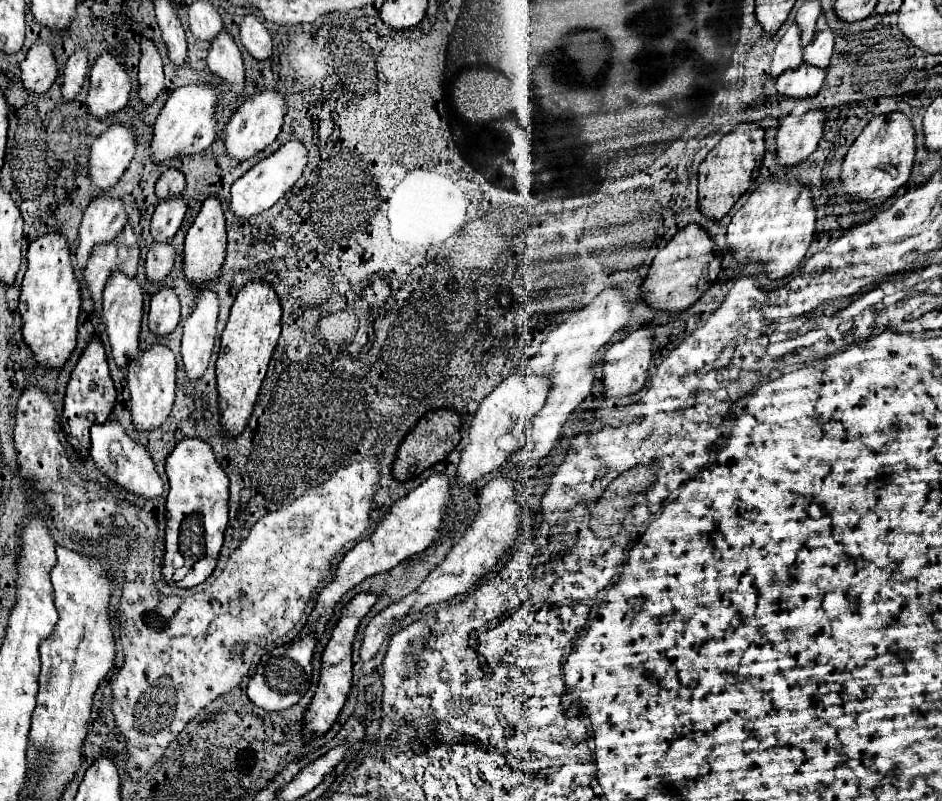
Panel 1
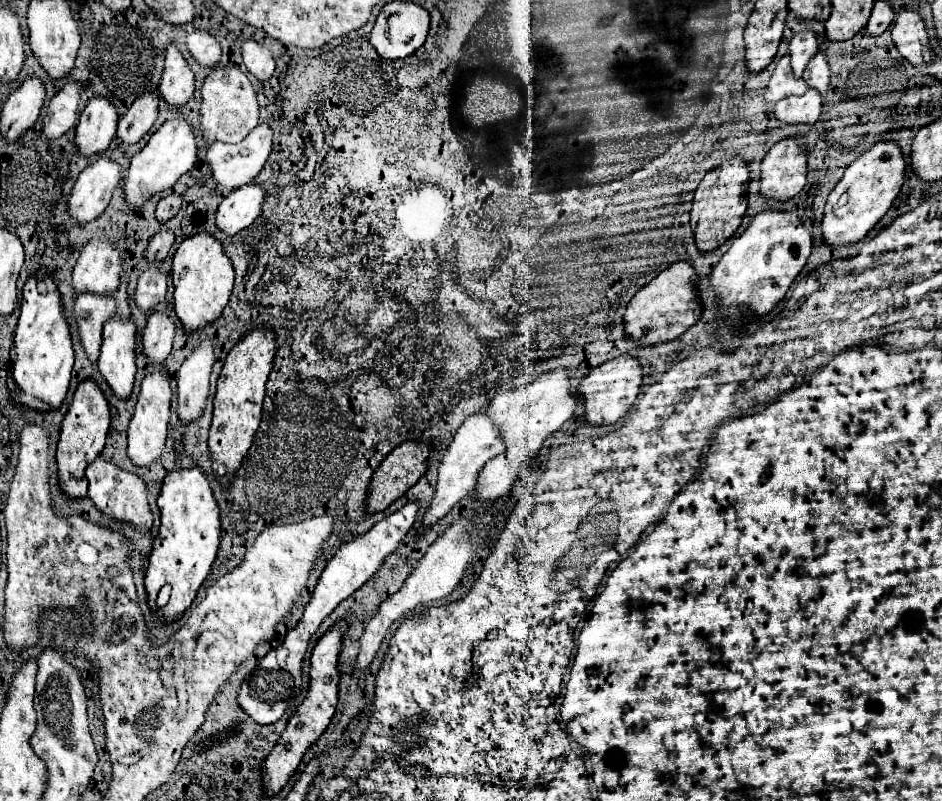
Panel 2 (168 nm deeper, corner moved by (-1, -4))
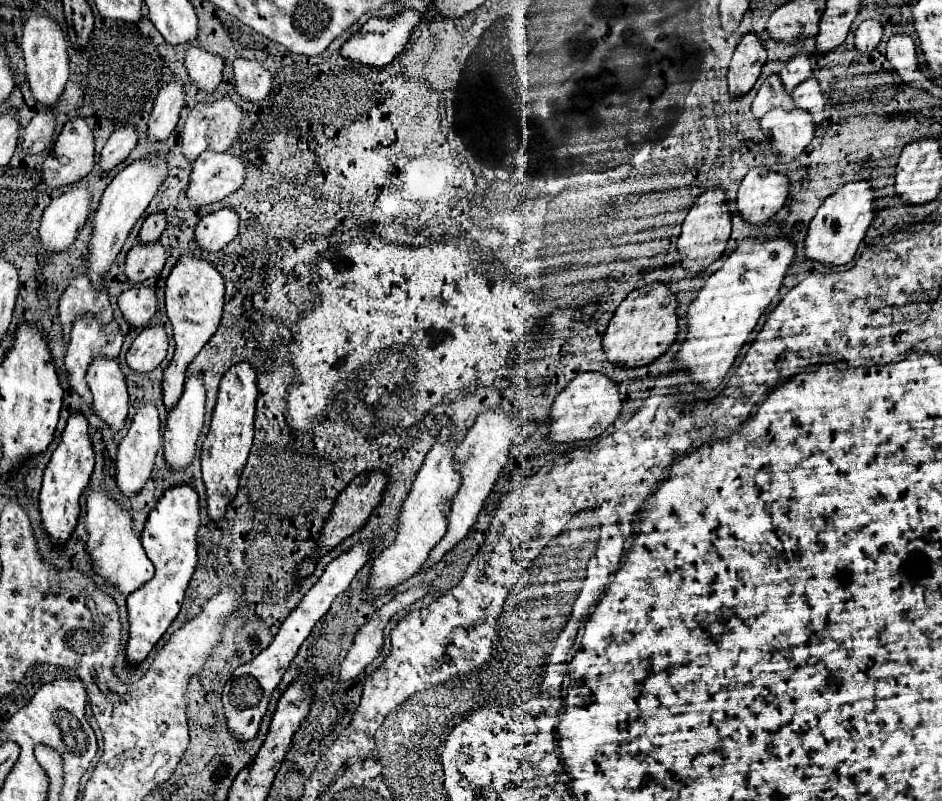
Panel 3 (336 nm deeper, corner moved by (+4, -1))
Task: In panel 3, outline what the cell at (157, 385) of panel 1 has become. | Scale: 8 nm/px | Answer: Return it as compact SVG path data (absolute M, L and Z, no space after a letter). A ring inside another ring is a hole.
M146 402L138 408L128 434L122 438L120 446L118 446L118 458L116 458L116 480L118 480L118 488L126 494L132 496L136 494L146 480L150 478L150 472L154 468L154 460L160 448L160 416L158 416L158 408L154 402Z

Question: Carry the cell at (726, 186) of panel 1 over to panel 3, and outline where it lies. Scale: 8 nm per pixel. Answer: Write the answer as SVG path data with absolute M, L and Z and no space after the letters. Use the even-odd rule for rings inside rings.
M722 188L704 190L692 204L686 220L682 222L682 234L678 236L678 252L682 266L686 266L694 274L702 272L706 266L710 266L714 260L722 256L722 252L726 250L726 242L730 238L730 230L732 230L732 212L728 210L726 192Z

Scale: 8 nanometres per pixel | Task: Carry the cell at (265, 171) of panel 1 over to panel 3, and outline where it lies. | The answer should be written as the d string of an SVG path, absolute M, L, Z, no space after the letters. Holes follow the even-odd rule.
M224 206L206 214L196 226L196 240L202 250L222 250L238 234L238 212L232 206Z

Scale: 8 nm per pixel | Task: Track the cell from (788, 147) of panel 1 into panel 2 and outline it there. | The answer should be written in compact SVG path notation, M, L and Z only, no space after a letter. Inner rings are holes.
M783 139L777 145L769 149L769 153L763 157L761 171L759 171L759 193L765 199L777 199L777 201L787 201L793 199L807 181L807 153L799 149L797 139Z

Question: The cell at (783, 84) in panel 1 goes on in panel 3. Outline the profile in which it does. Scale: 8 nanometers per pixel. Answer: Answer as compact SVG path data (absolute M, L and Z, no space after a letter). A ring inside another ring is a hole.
M772 108L762 116L760 126L764 134L772 138L772 150L780 156L780 162L790 162L804 152L814 138L816 128L810 112L802 108Z

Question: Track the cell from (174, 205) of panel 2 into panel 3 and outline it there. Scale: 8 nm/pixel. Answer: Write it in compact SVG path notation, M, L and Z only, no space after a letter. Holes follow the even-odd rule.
M156 212L156 214L150 214L144 224L142 224L142 230L140 230L140 242L156 242L160 238L160 234L164 232L166 228L166 214L164 212Z

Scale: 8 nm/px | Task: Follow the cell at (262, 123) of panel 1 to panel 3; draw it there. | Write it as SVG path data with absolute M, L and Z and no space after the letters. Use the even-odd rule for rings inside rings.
M202 152L194 160L194 170L190 174L188 198L192 206L204 206L216 200L224 200L228 194L236 192L246 178L246 162L234 152Z

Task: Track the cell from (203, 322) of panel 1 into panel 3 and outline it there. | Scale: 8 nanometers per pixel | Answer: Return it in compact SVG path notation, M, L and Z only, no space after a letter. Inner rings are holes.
M186 374L184 392L182 392L178 404L168 412L166 432L164 432L164 458L176 470L186 468L196 454L196 440L204 426L204 402L206 402L204 380L198 374Z

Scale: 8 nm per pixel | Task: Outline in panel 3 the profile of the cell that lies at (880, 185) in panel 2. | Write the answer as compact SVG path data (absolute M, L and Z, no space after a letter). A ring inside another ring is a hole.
M852 180L842 184L834 194L830 194L824 200L814 220L810 222L808 236L804 242L806 258L834 266L848 264L854 258L862 238L866 236L866 230L870 228L874 216L876 216L876 196L874 188L870 186L870 180Z

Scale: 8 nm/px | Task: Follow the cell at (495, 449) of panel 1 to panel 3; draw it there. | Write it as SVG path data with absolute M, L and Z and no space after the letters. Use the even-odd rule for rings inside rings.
M434 444L432 450L426 454L426 460L412 484L410 496L406 498L406 504L402 506L402 516L398 524L398 534L396 540L384 548L376 558L370 574L370 590L374 596L386 594L392 586L398 586L412 574L416 574L432 548L442 540L446 534L446 518L450 512L450 504L454 500L454 494L458 492L462 484L462 476L458 472L458 460L454 456L454 446L448 444Z

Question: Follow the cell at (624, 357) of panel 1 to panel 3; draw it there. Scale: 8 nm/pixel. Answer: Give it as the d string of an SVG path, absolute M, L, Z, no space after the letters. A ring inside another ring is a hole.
M580 372L556 398L550 410L550 434L554 442L574 442L574 440L592 440L600 436L620 414L620 384L608 380L606 374L598 372Z

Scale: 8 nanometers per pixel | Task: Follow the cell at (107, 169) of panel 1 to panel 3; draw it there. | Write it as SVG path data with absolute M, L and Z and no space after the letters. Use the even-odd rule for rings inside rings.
M76 182L60 198L54 198L42 214L40 240L46 250L64 250L84 228L90 214L90 190Z

